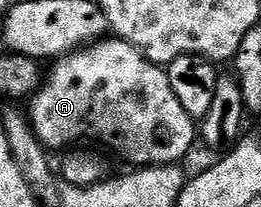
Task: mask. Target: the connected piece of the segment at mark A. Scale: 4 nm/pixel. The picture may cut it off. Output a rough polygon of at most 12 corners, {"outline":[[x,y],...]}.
{"outline":[[110,36],[28,102],[47,151],[99,142],[131,167],[196,146],[165,69]]}

